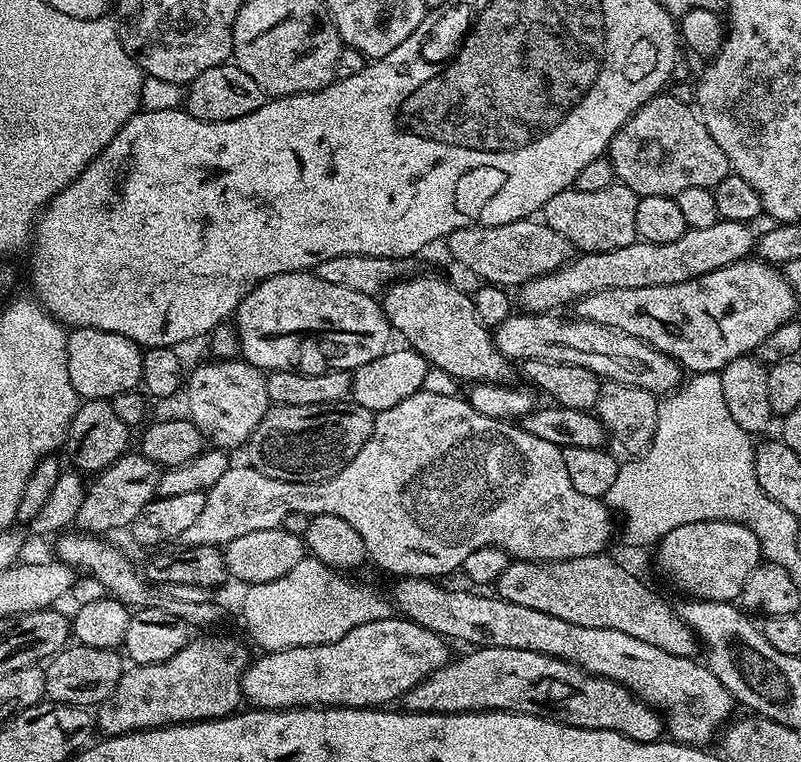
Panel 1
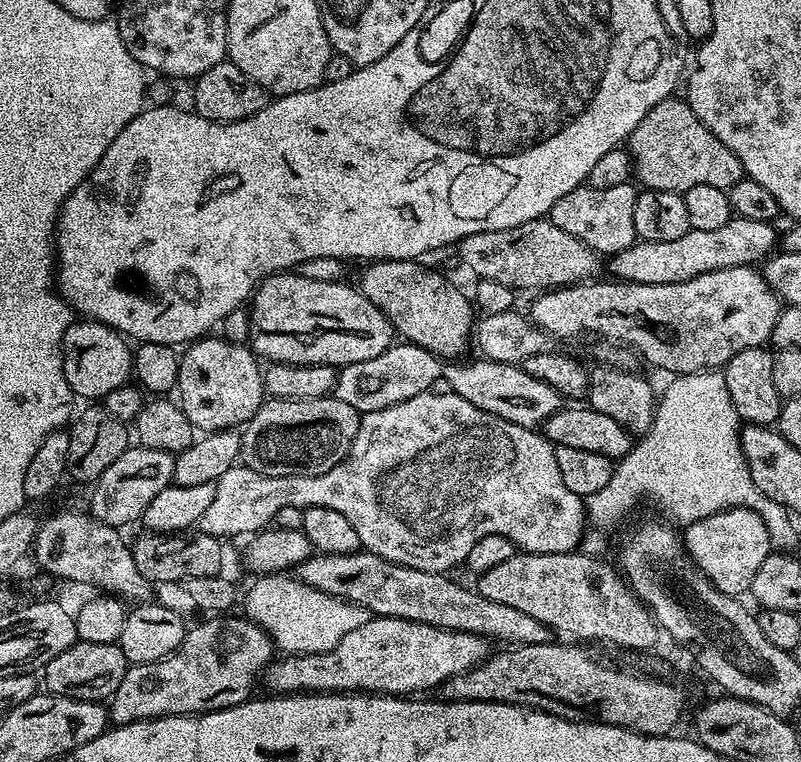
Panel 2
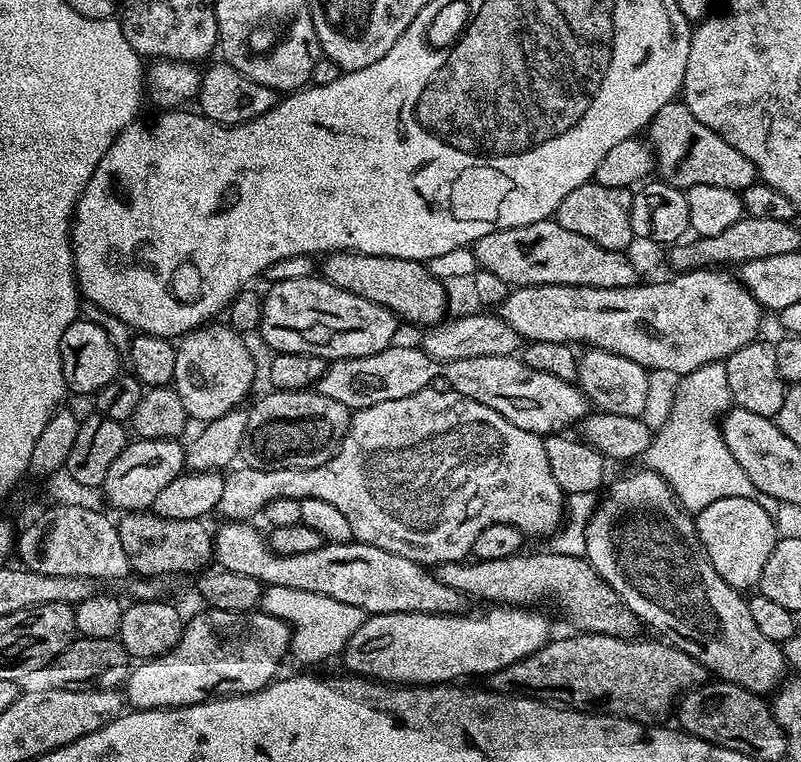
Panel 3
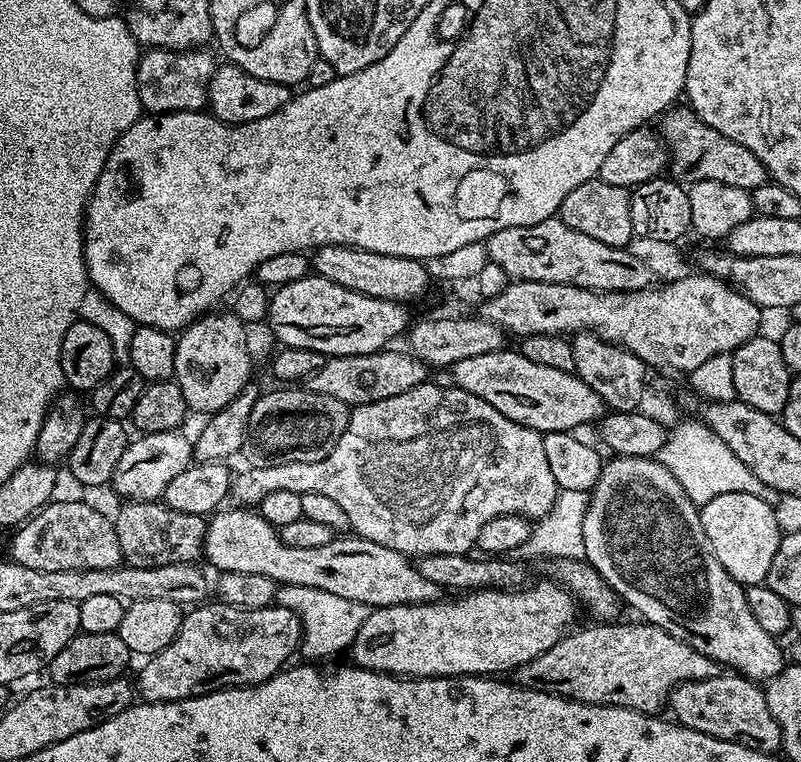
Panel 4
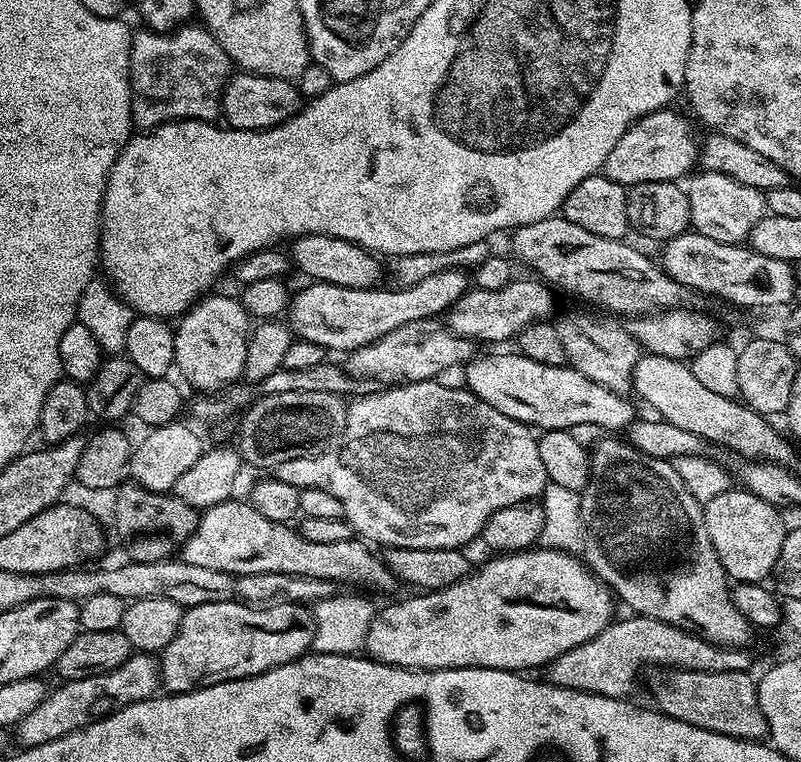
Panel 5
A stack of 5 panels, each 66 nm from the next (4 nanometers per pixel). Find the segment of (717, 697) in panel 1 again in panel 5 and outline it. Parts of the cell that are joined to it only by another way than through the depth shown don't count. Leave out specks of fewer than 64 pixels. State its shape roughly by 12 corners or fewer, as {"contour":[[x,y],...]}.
{"contour":[[233,498],[200,512],[190,566],[388,592],[360,538],[309,542]]}

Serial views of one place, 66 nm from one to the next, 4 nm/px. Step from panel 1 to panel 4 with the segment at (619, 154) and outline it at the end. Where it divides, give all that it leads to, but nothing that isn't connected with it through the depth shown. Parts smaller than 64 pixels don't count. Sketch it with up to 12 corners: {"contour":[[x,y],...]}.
{"contour":[[669,108],[658,135],[671,179],[749,193],[769,183],[756,155]]}

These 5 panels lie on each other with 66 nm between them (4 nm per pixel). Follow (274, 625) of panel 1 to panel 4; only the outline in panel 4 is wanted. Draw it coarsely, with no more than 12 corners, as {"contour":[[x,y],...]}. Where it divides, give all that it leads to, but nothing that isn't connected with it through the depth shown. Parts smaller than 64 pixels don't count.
{"contour":[[277,587],[300,619],[301,657],[351,649],[369,609],[314,590]]}

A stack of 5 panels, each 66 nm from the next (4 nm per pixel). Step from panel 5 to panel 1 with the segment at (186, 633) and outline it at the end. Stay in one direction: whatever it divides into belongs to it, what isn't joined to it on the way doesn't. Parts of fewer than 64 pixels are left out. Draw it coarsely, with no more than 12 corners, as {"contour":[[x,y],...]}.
{"contour":[[200,634],[129,667],[98,708],[105,737],[221,720],[249,645]]}

